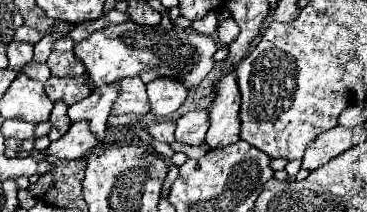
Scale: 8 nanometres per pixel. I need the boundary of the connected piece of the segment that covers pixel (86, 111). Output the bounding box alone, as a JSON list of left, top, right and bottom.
[66,83,118,143]

